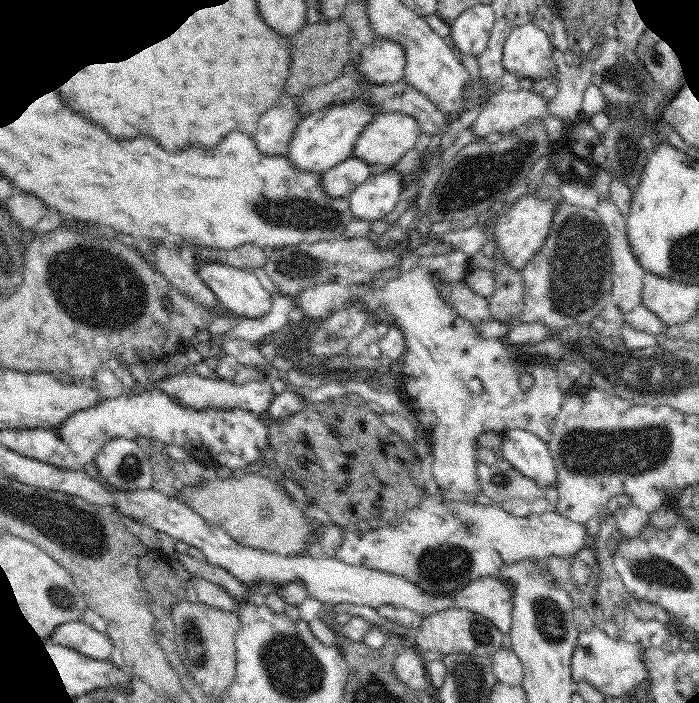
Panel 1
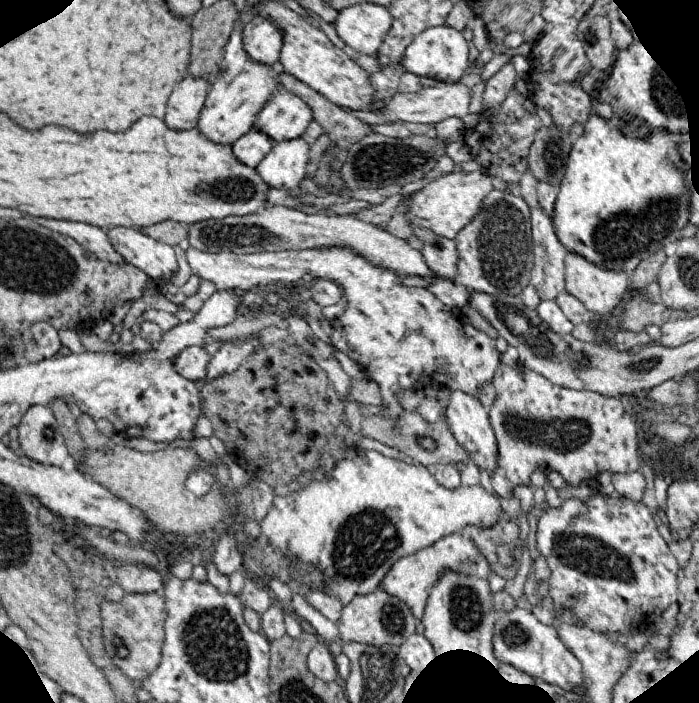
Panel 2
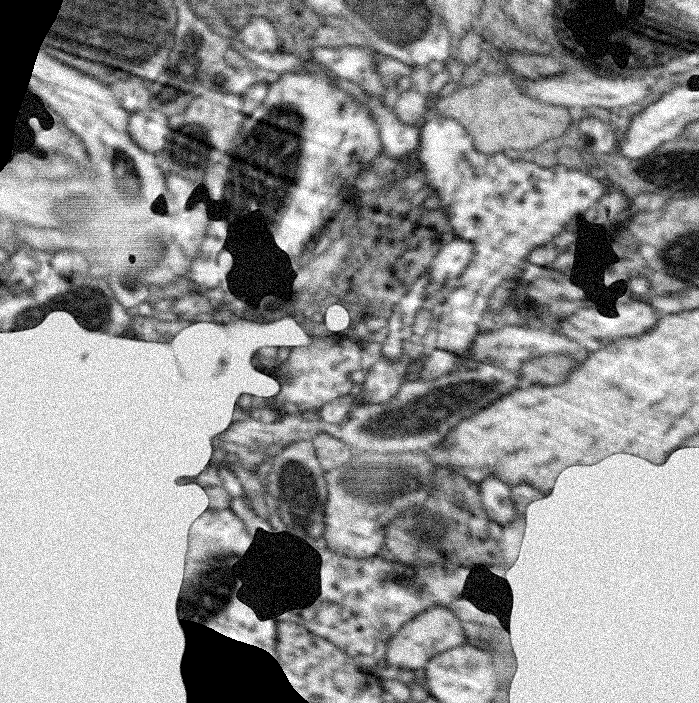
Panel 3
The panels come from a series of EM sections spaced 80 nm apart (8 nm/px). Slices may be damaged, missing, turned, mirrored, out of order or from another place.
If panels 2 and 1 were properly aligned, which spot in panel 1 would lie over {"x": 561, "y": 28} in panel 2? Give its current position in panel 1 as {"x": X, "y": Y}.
{"x": 628, "y": 43}

